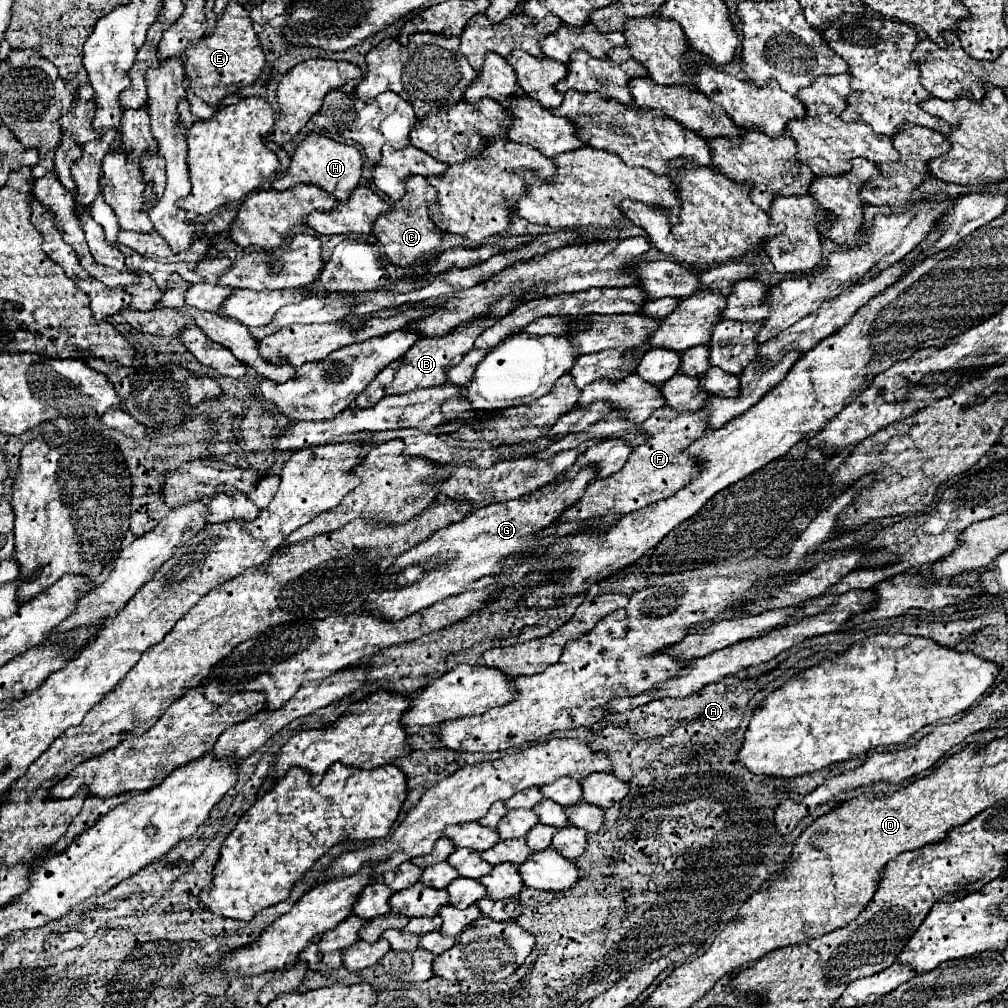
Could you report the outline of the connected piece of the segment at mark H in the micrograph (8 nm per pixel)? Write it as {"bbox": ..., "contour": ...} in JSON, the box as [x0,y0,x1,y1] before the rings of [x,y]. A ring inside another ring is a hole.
{"bbox":[273,134,363,202],"contour":[[[307,134],[301,144],[297,146],[295,154],[291,156],[291,164],[287,170],[283,170],[275,180],[273,180],[273,190],[287,190],[295,184],[315,184],[319,188],[323,188],[325,192],[329,192],[331,196],[335,196],[339,202],[345,202],[353,188],[359,184],[361,180],[361,170],[363,170],[363,158],[359,154],[359,150],[355,146],[349,144],[341,144],[335,142],[327,136],[321,134]]]}

